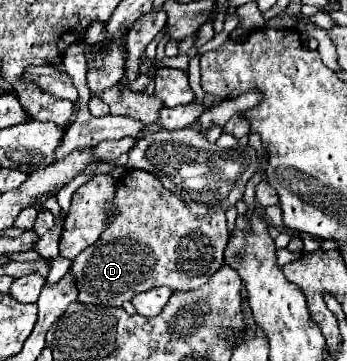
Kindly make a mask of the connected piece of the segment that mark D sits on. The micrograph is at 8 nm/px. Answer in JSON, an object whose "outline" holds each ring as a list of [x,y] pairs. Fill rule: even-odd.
{"outline":[[[146,171],[126,173],[118,183],[114,205],[116,205],[116,219],[102,233],[98,243],[84,249],[72,263],[70,271],[76,277],[80,303],[122,307],[122,303],[130,301],[134,295],[162,285],[170,287],[172,291],[198,289],[224,265],[222,255],[228,243],[228,227],[224,213],[212,213],[208,217],[192,215],[184,205],[184,201],[180,201],[174,193],[168,193],[168,189],[164,189],[160,185],[160,179],[152,177],[152,173]]]}

